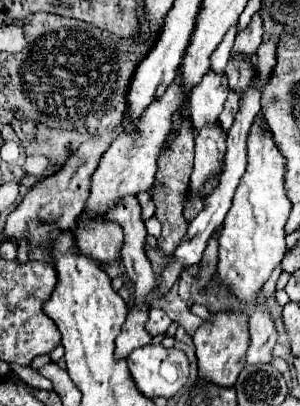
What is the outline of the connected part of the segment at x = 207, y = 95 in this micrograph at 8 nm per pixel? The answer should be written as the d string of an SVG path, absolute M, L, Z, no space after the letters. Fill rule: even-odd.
M215 70L205 74L205 82L201 82L201 86L189 94L189 114L195 130L219 118L227 92L229 84L225 82L225 74L219 74Z

